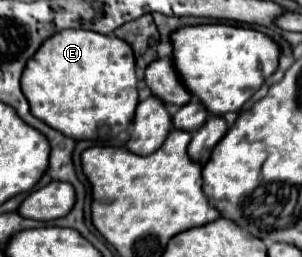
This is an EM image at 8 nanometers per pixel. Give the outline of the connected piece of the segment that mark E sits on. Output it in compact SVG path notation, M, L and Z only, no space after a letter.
M62 30L60 34L46 38L36 54L26 62L20 86L26 100L30 102L30 112L54 130L60 130L64 136L74 140L86 138L106 142L128 130L138 104L136 82L134 54L124 40L92 30Z

